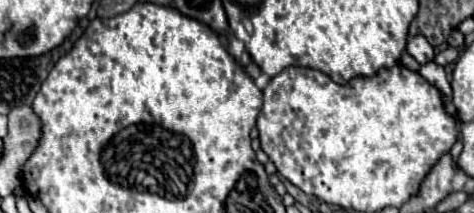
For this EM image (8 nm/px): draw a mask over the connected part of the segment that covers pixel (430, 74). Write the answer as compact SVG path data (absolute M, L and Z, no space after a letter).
M429 62L425 66L421 66L419 74L429 82L433 84L439 92L441 92L441 98L443 98L443 104L447 108L447 112L451 112L451 86L449 86L449 80L445 76L445 70L443 66L435 64L435 62Z

